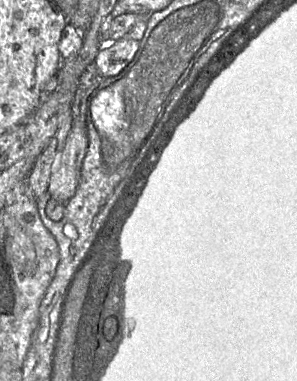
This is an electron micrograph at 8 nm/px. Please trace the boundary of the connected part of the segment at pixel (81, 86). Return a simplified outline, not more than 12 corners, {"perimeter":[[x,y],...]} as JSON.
{"perimeter":[[95,62],[81,74],[71,106],[86,128],[89,103],[105,79]]}

